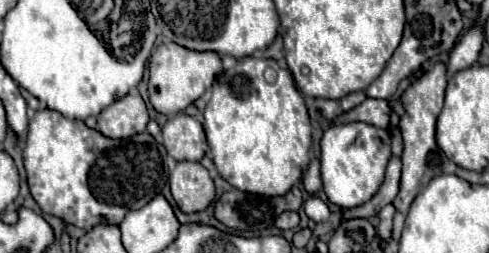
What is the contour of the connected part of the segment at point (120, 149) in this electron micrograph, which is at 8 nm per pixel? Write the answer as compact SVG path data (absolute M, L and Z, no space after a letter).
M39 109L27 127L23 165L27 171L27 185L31 197L43 213L55 215L75 227L91 229L97 223L121 223L125 213L147 205L167 183L157 143L149 133L139 133L131 139L109 139L95 129L89 129L83 121L67 119L57 111Z

